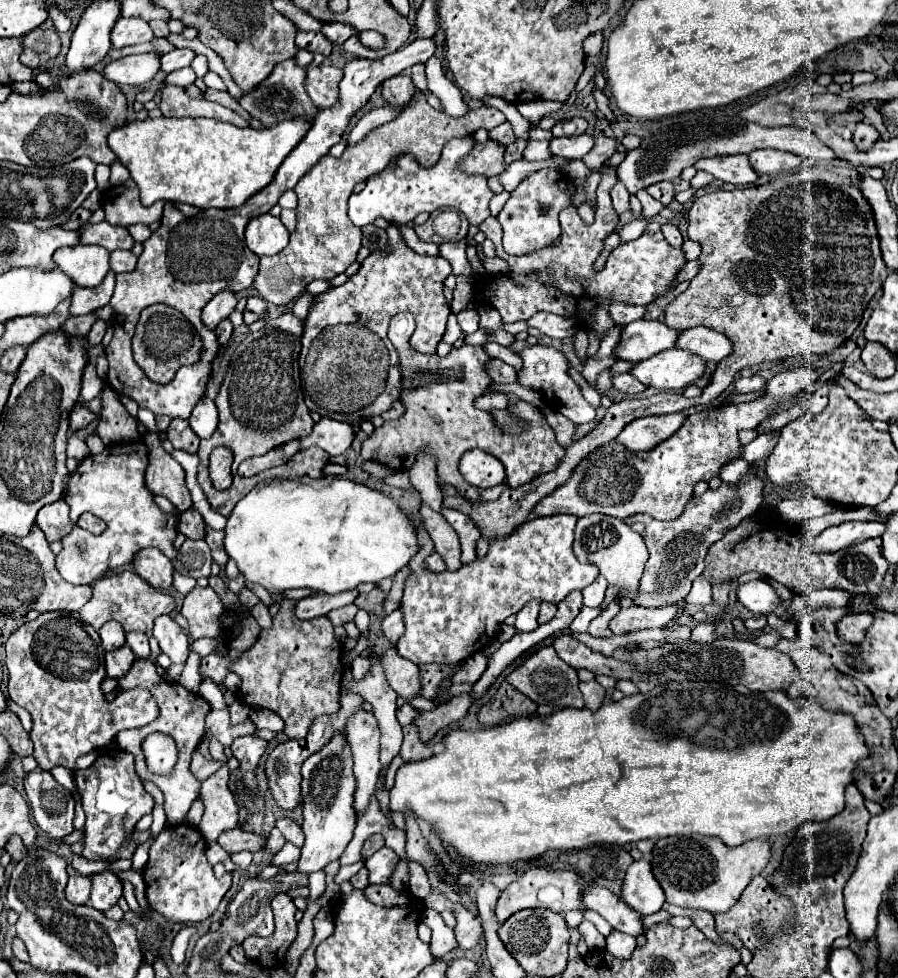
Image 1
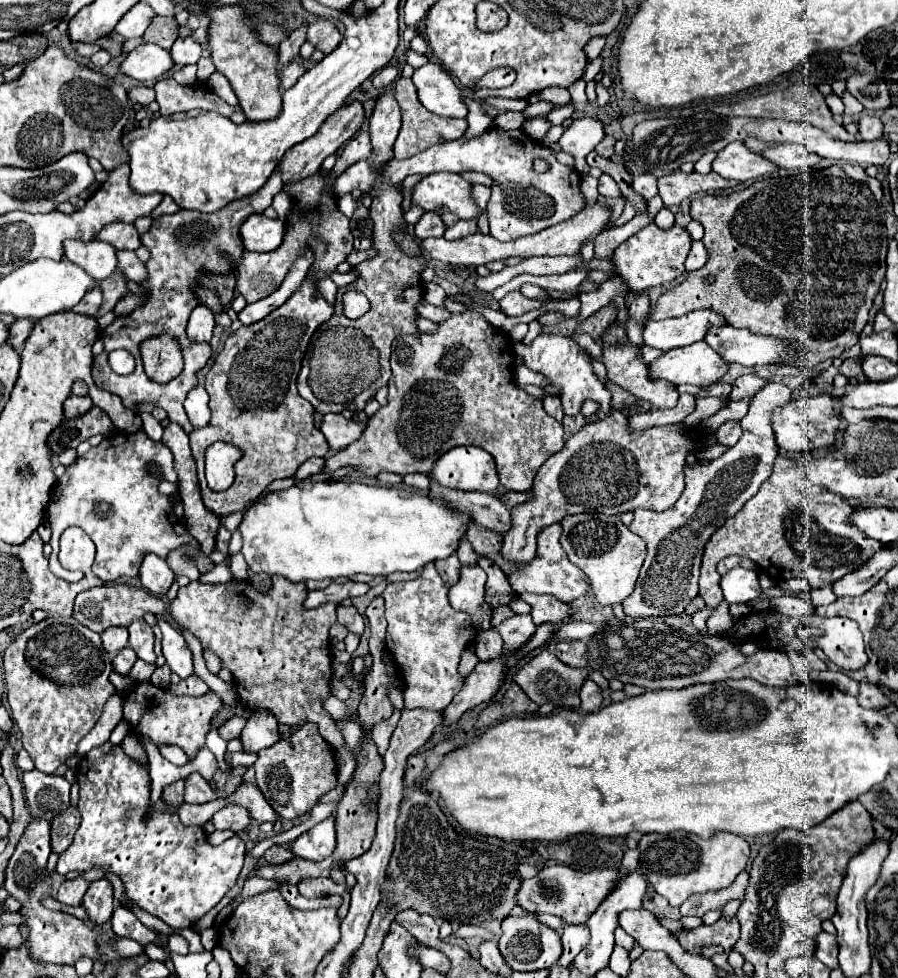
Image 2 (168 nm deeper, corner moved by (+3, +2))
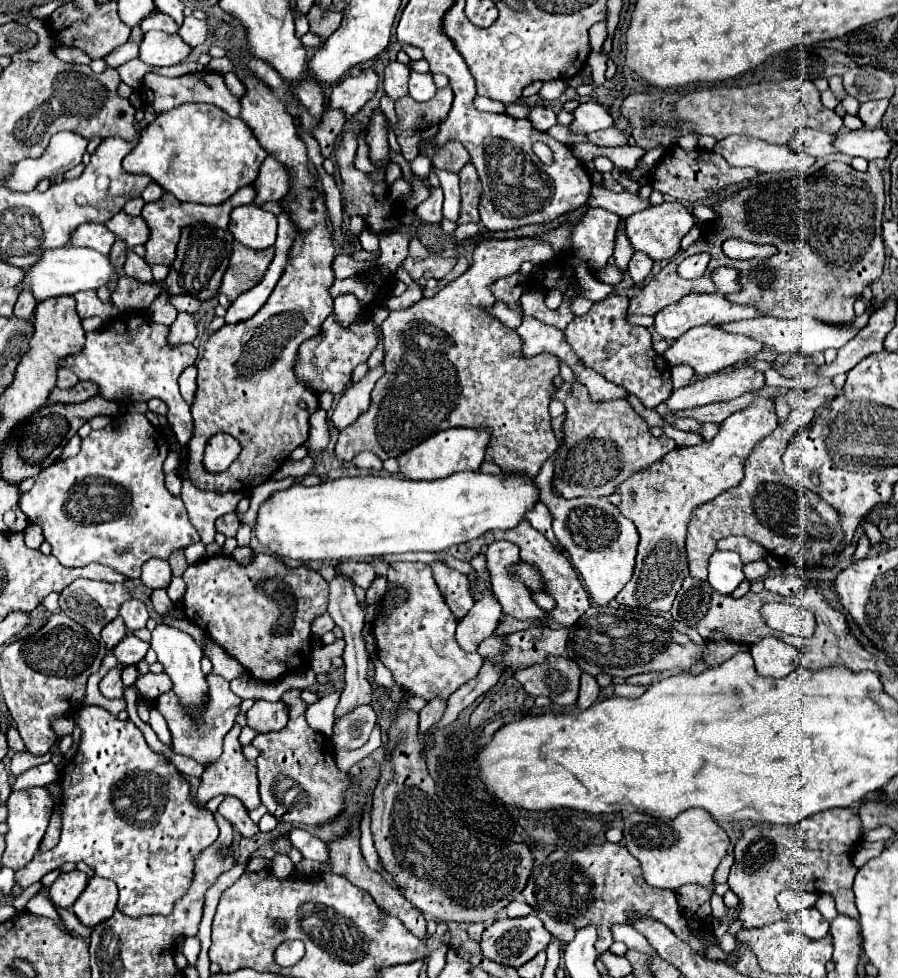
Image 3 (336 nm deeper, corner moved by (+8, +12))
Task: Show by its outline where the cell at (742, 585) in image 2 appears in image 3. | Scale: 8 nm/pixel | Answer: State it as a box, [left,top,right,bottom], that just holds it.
[708,551,742,595]

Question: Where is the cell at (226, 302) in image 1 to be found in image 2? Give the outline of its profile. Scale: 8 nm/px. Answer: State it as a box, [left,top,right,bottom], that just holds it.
[187,305,215,341]

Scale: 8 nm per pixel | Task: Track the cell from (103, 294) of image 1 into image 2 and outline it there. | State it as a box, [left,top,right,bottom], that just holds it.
[71,285,101,315]

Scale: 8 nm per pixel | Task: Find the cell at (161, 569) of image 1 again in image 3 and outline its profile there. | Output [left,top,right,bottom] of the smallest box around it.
[142,559,172,589]

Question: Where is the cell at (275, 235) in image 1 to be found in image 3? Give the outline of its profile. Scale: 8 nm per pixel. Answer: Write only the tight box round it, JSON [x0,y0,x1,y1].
[228,205,276,251]

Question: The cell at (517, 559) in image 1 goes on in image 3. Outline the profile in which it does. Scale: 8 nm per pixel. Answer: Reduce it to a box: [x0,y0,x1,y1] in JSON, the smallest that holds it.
[374,563,484,699]

